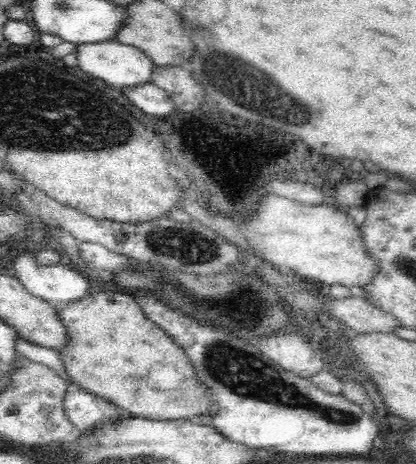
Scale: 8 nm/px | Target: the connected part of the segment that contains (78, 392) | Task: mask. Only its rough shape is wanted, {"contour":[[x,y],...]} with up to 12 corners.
{"contour":[[68,384],[63,411],[75,431],[125,414]]}

